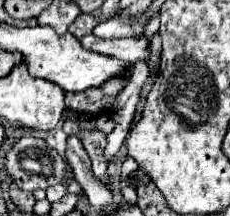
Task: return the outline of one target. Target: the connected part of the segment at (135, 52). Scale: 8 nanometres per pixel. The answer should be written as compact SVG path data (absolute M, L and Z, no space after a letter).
M85 35L79 39L83 47L107 55L107 57L117 57L129 63L135 61L149 61L149 43L143 37L135 39L99 39L95 35Z

